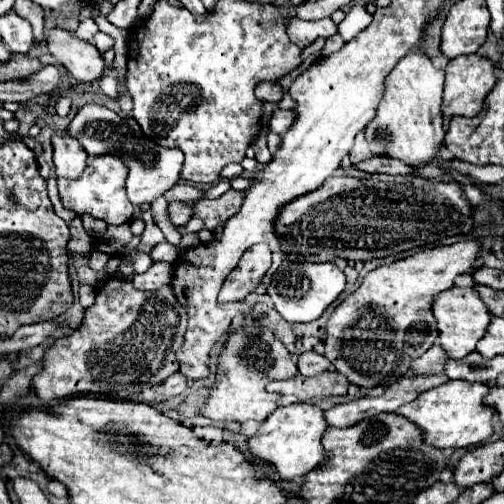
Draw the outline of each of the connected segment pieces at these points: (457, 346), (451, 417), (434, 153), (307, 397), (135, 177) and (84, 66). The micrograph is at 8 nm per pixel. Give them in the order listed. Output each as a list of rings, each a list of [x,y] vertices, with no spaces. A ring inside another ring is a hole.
[[[452,287],[446,293],[440,293],[434,299],[434,317],[438,321],[438,345],[442,345],[448,357],[452,359],[462,359],[468,353],[472,353],[492,321],[492,313],[490,309],[486,309],[486,303],[478,297],[476,287]]]
[[[446,381],[444,385],[438,385],[434,389],[428,389],[420,393],[414,401],[400,407],[396,413],[418,425],[424,433],[424,441],[434,447],[470,447],[486,443],[492,435],[492,419],[494,419],[494,407],[488,407],[484,403],[486,393],[490,391],[490,385],[480,383],[468,383],[468,381]]]
[[[412,51],[402,57],[386,77],[386,93],[378,105],[376,117],[364,129],[370,147],[378,155],[398,159],[410,167],[432,163],[444,147],[446,137],[446,119],[442,119],[440,109],[442,87],[444,71],[436,69],[424,53]]]
[[[326,371],[322,375],[304,377],[296,375],[294,379],[286,381],[272,381],[268,383],[268,391],[276,391],[282,395],[294,395],[298,401],[322,401],[330,397],[342,397],[348,393],[350,383],[338,371]]]
[[[86,105],[82,107],[76,117],[70,121],[68,129],[64,131],[70,137],[76,137],[88,157],[102,155],[102,153],[114,153],[122,157],[130,169],[128,173],[128,199],[134,207],[142,203],[152,203],[160,195],[164,195],[170,187],[174,187],[180,181],[182,173],[182,163],[184,163],[184,153],[180,149],[162,149],[162,145],[150,141],[138,121],[134,117],[124,117],[108,107],[102,105]],[[160,171],[160,175],[158,175]]]
[[[52,27],[46,31],[46,45],[48,45],[48,51],[68,69],[68,73],[78,81],[78,83],[94,83],[102,71],[104,71],[104,59],[102,55],[98,53],[98,49],[82,39],[78,39],[72,31],[68,29],[62,29],[62,27]]]

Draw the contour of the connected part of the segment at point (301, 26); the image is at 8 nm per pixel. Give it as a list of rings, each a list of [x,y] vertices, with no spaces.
[[[290,19],[286,23],[286,31],[290,41],[294,41],[300,49],[310,45],[322,35],[334,35],[336,23],[332,19],[320,19],[320,21],[302,21],[302,19]]]

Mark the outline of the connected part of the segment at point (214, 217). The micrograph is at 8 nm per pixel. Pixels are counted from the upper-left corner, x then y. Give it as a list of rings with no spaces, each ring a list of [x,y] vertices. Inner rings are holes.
[[[226,191],[218,199],[198,199],[194,201],[194,217],[198,217],[208,231],[214,231],[218,225],[224,225],[230,215],[238,213],[246,193],[244,191]]]

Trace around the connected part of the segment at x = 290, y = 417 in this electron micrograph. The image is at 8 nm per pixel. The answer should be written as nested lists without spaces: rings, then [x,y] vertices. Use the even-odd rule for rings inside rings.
[[[292,403],[288,407],[278,407],[258,429],[254,437],[248,439],[252,457],[256,461],[268,463],[274,467],[278,479],[298,479],[300,475],[310,473],[322,461],[326,461],[326,453],[322,449],[322,433],[328,429],[324,411],[312,403]]]

